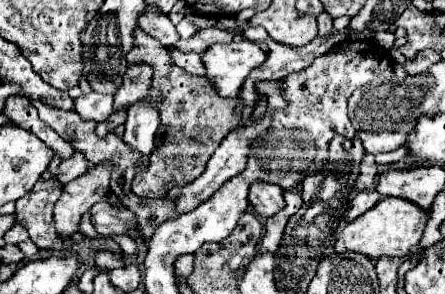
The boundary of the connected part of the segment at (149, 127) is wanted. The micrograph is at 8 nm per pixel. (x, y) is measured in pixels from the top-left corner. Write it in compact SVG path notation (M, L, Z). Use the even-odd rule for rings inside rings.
M146 95L144 99L140 99L140 103L136 107L128 109L128 119L126 119L126 133L124 133L124 141L138 149L144 159L142 159L142 169L148 165L148 157L152 153L152 139L156 135L160 117L156 115L156 107L152 107L152 95Z

